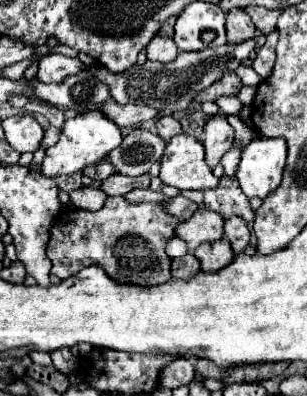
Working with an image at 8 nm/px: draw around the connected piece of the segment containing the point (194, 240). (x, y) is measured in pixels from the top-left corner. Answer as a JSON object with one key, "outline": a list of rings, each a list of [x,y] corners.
{"outline":[[[197,208],[189,220],[175,228],[175,236],[185,240],[187,250],[193,254],[201,242],[215,242],[223,236],[223,218],[207,208]]]}

